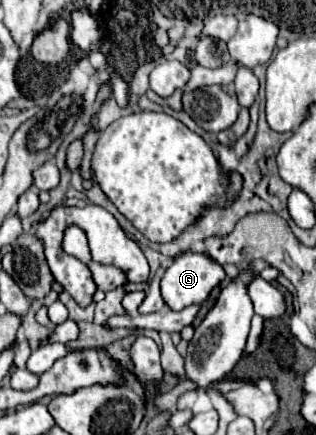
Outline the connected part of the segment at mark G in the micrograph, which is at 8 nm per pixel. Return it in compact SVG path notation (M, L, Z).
M183 253L167 267L161 279L161 295L165 303L181 311L189 305L201 305L211 289L225 279L225 271L205 253Z

